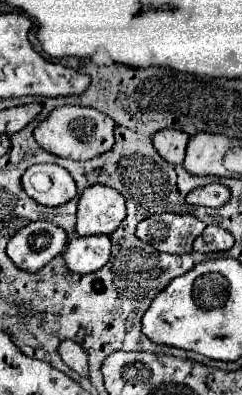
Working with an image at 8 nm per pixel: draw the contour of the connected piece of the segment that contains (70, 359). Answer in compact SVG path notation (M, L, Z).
M65 340L59 346L59 354L63 358L63 362L73 368L79 376L89 376L89 366L87 366L87 352L83 350L83 346L79 346L73 340Z

